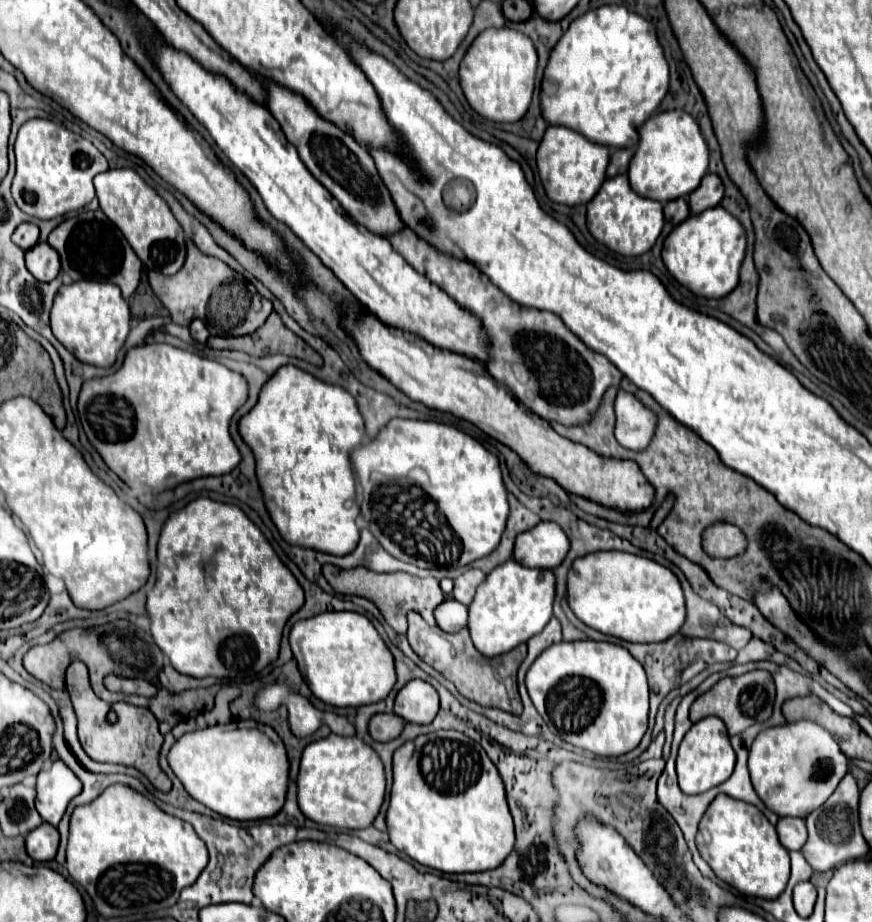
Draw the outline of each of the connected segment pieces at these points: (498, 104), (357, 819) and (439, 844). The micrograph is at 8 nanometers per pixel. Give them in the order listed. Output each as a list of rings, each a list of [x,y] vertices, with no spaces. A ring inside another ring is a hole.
[[[508,27],[486,29],[472,41],[460,61],[460,87],[470,107],[484,119],[496,123],[516,123],[522,119],[532,101],[536,63],[536,49],[524,33]]]
[[[330,733],[304,749],[298,775],[298,805],[308,819],[342,829],[370,827],[380,813],[384,793],[384,765],[378,753],[362,739]]]
[[[436,731],[436,733],[426,733],[416,737],[414,741],[404,743],[396,753],[394,753],[394,785],[392,785],[392,793],[390,793],[390,805],[388,805],[388,813],[386,813],[386,823],[388,823],[388,833],[390,833],[390,841],[394,843],[394,847],[402,853],[406,853],[410,859],[418,861],[420,865],[438,869],[442,873],[476,873],[476,871],[486,871],[486,869],[496,869],[500,863],[504,863],[504,859],[512,853],[514,847],[514,823],[512,823],[512,815],[508,811],[508,803],[506,803],[506,793],[504,793],[504,783],[500,773],[496,771],[496,765],[488,759],[486,751],[480,747],[480,743],[476,743],[474,739],[464,737],[460,731]]]

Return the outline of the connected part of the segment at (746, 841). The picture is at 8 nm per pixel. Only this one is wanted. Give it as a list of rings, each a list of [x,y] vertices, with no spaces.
[[[716,795],[708,805],[696,835],[696,847],[714,875],[744,895],[774,899],[784,891],[790,877],[788,851],[778,841],[774,825],[750,803]]]

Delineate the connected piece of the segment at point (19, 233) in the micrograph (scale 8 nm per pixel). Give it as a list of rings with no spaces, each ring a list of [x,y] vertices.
[[[22,223],[16,227],[12,241],[22,247],[24,251],[28,251],[30,247],[34,247],[38,243],[38,227],[34,223]]]

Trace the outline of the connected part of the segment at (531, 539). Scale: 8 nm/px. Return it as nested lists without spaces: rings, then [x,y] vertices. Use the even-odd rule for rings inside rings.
[[[540,521],[536,527],[532,527],[532,531],[524,531],[524,535],[516,537],[512,557],[524,567],[554,569],[564,561],[568,547],[570,541],[560,525]]]

